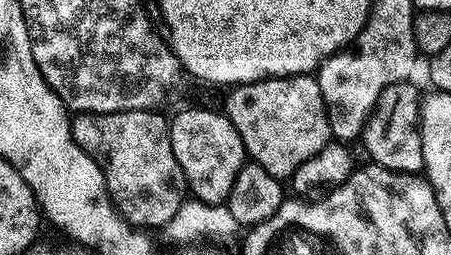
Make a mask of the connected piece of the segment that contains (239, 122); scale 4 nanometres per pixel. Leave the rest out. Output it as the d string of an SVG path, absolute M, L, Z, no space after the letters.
M302 74L300 76L270 76L264 80L253 80L249 84L238 84L228 89L229 97L225 100L225 108L223 107L224 116L231 122L231 126L235 128L239 134L239 138L245 147L245 155L250 161L259 166L263 166L263 170L267 170L267 174L278 178L292 177L295 170L299 170L299 166L303 166L303 162L307 162L307 158L315 158L315 154L319 154L319 150L323 150L323 146L331 143L331 133L329 131L329 115L325 109L323 102L323 94L319 90L319 82L316 75Z

